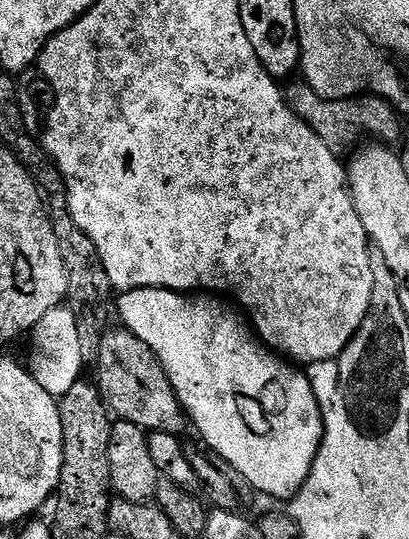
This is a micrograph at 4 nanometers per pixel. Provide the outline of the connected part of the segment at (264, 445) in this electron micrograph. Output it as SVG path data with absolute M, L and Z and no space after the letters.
M134 288L131 292L124 292L118 297L117 312L119 308L119 316L124 320L120 321L131 333L144 340L159 355L159 360L171 378L171 384L179 393L182 407L186 411L187 408L191 411L191 416L195 419L200 434L207 439L208 446L213 450L212 453L216 457L230 462L244 477L246 483L250 487L255 487L257 491L268 492L271 496L291 496L294 492L298 493L302 489L303 483L311 473L311 468L315 465L319 447L323 443L325 413L321 407L320 397L317 395L314 385L311 384L310 375L306 371L298 372L295 369L298 367L294 363L288 362L282 355L276 354L270 347L264 346L258 335L245 323L244 317L242 315L239 317L223 300L226 299L215 294L184 294L170 288Z

